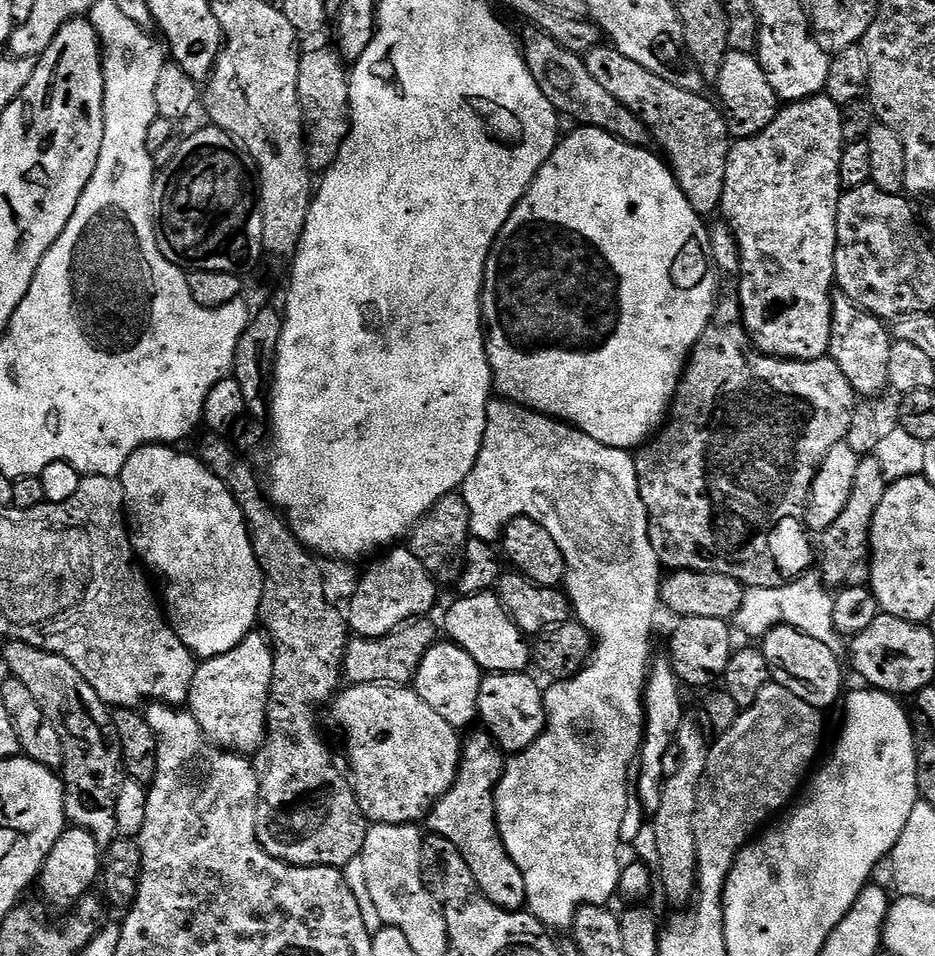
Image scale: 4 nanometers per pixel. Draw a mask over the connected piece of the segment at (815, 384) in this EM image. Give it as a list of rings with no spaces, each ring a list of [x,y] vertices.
[[[735,287],[728,288],[724,292],[724,297],[722,296],[723,292],[715,301],[712,321],[700,335],[700,341],[693,346],[692,355],[688,357],[684,375],[680,377],[680,385],[676,387],[676,395],[670,405],[670,419],[663,425],[659,435],[651,442],[645,443],[635,457],[636,477],[640,483],[642,502],[646,502],[648,524],[652,528],[652,545],[665,569],[681,572],[713,572],[745,578],[744,576],[748,575],[760,576],[763,572],[772,572],[776,568],[775,583],[787,584],[800,579],[811,569],[808,567],[812,564],[812,544],[808,541],[809,533],[806,531],[802,517],[806,512],[808,496],[812,493],[816,471],[822,466],[826,454],[830,454],[830,450],[834,450],[836,444],[847,441],[852,413],[858,405],[858,397],[850,386],[846,374],[842,374],[842,370],[830,358],[807,361],[782,360],[778,356],[765,356],[752,343],[752,338],[744,326],[739,291]]]

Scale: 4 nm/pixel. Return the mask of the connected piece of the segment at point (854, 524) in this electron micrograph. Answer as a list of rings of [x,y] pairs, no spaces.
[[[869,455],[861,459],[856,471],[856,481],[852,487],[852,494],[848,499],[846,510],[830,526],[827,532],[823,533],[824,540],[824,572],[822,579],[829,589],[836,590],[848,584],[848,572],[860,560],[865,559],[870,552],[870,541],[872,538],[872,516],[884,497],[886,479],[882,466],[875,455]]]

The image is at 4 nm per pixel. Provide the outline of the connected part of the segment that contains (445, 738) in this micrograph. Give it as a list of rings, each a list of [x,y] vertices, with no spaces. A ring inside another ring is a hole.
[[[354,684],[345,687],[331,701],[331,708],[332,716],[340,723],[344,740],[348,743],[346,760],[354,773],[356,797],[365,820],[372,824],[416,824],[423,821],[454,786],[456,775],[460,773],[461,733],[452,728],[446,718],[441,718],[434,709],[426,706],[420,695],[408,686]]]

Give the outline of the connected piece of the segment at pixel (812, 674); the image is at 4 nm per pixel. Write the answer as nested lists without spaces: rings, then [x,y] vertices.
[[[780,624],[763,636],[762,651],[768,663],[771,679],[786,690],[790,690],[790,694],[798,694],[802,702],[810,702],[810,706],[828,710],[828,707],[839,698],[840,691],[841,696],[845,691],[841,657],[834,650],[830,650],[826,642],[810,638],[810,634],[799,632],[789,624]]]

